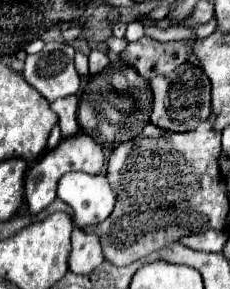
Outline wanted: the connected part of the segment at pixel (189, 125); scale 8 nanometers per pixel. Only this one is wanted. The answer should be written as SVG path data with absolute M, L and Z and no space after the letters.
M182 63L168 77L166 75L154 77L150 81L150 89L154 95L150 123L164 131L176 131L176 133L194 131L198 127L198 123L202 123L204 119L210 117L210 81L208 81L204 69L198 65Z

